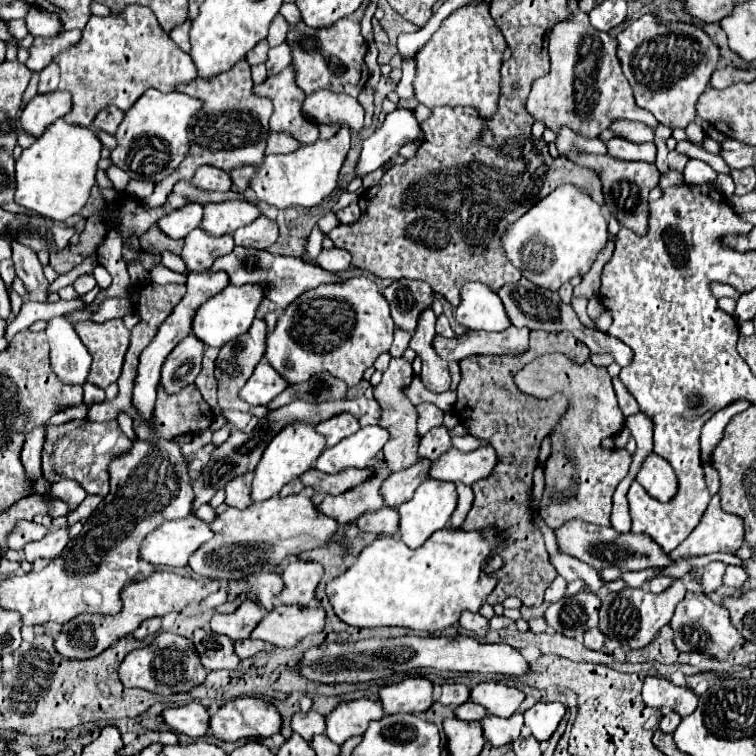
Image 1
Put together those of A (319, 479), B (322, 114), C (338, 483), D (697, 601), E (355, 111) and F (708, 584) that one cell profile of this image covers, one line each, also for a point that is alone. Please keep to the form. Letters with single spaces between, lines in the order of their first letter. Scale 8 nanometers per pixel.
A C
B E
D
F

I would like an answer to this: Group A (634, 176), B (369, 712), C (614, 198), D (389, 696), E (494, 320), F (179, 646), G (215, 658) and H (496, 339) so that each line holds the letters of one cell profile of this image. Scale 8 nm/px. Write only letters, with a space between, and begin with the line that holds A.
A C
B
D
E
F
G
H

